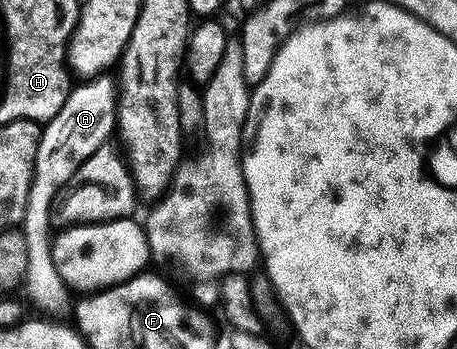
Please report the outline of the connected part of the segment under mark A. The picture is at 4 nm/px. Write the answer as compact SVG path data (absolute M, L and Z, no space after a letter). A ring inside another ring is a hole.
M102 75L86 80L84 83L77 83L70 88L67 99L63 107L49 121L44 122L39 139L39 151L35 155L35 167L33 168L33 182L31 191L27 195L27 207L25 208L25 218L21 220L19 232L25 237L27 251L27 269L23 280L23 290L29 296L29 301L37 309L42 309L42 314L57 315L69 305L70 290L63 283L59 271L53 262L53 250L51 248L51 214L53 212L53 200L57 197L57 192L79 171L81 164L95 151L99 151L106 144L105 141L115 133L117 124L117 90L112 76Z

